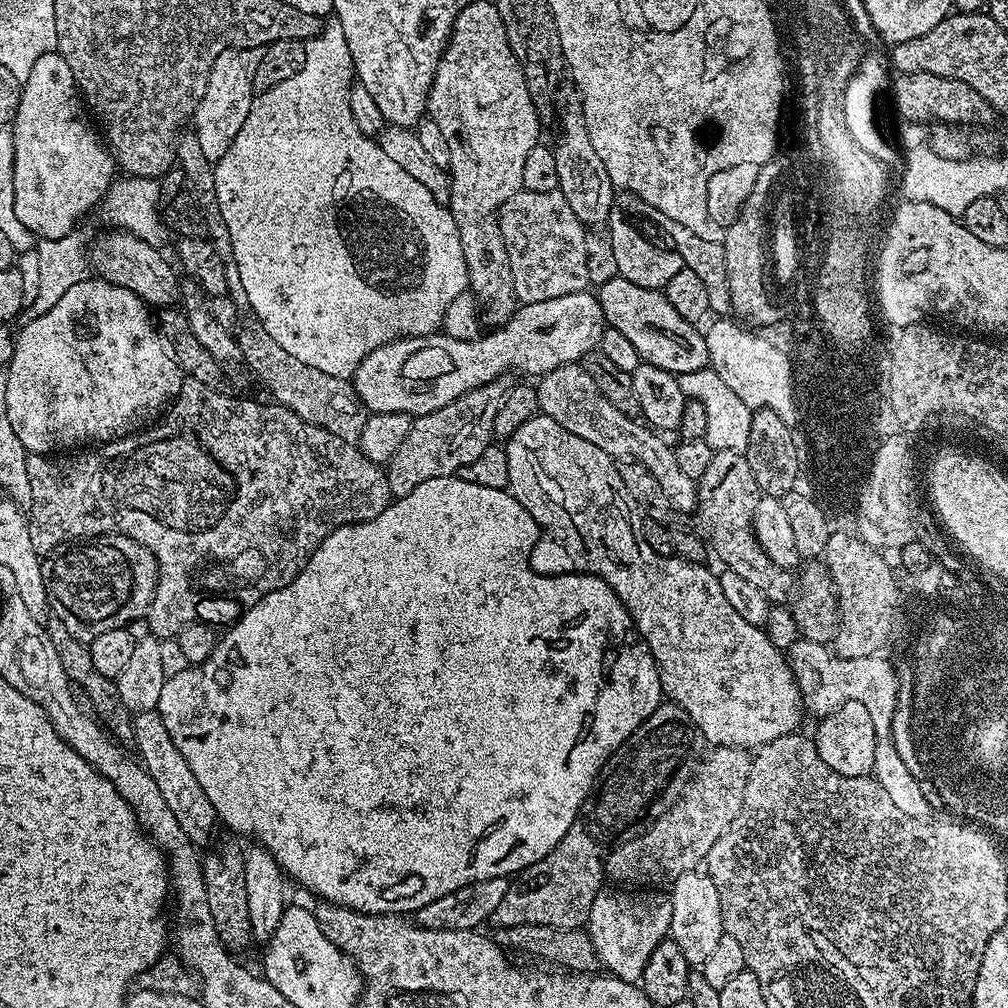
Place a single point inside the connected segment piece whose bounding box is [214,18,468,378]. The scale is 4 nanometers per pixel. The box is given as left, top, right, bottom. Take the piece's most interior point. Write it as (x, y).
(340, 251)

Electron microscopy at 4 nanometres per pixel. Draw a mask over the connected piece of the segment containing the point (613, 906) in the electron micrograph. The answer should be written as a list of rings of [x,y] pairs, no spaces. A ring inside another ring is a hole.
[[[632,895],[636,896],[596,896],[588,915],[586,931],[601,965],[619,980],[636,982],[643,977],[646,962],[650,954],[654,954],[654,946],[658,946],[658,942],[665,940],[670,933],[672,902],[667,895]]]

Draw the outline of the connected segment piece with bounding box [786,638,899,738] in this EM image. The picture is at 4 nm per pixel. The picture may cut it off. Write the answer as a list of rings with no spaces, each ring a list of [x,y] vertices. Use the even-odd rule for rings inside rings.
[[[796,639],[786,650],[786,659],[792,667],[792,673],[800,685],[800,699],[803,707],[823,718],[835,708],[841,708],[846,702],[862,702],[874,722],[877,737],[888,738],[892,734],[894,712],[898,702],[899,680],[890,659],[881,655],[862,658],[842,658],[828,644]]]

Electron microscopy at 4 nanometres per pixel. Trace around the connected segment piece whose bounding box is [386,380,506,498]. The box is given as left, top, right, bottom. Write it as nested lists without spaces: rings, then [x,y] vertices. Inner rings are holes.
[[[491,380],[489,384],[478,386],[442,406],[442,410],[413,419],[410,434],[402,438],[402,446],[398,446],[386,465],[393,497],[410,494],[430,478],[457,475],[462,466],[474,462],[474,458],[493,443],[494,420],[506,395],[506,388],[502,385],[500,380]]]

